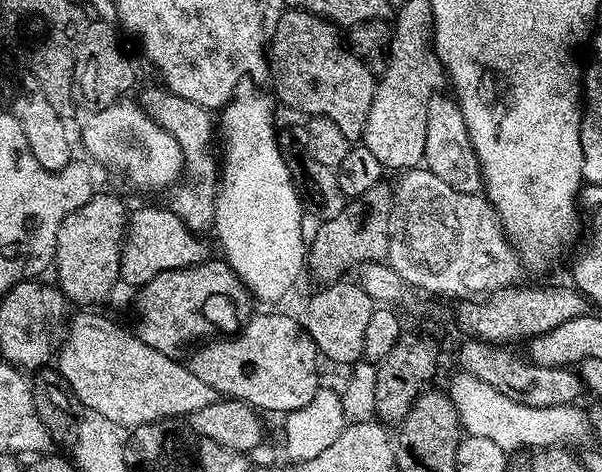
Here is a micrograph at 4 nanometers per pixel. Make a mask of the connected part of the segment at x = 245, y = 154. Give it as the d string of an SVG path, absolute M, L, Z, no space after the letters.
M248 86L220 109L219 132L225 135L225 164L219 168L217 205L212 231L217 232L224 259L233 273L245 283L246 289L261 300L281 300L293 288L293 283L307 268L307 232L301 229L301 196L293 185L293 172L281 153L277 128L273 125L273 104Z

